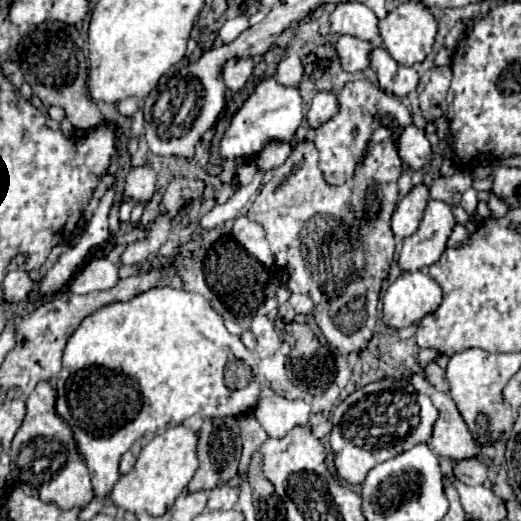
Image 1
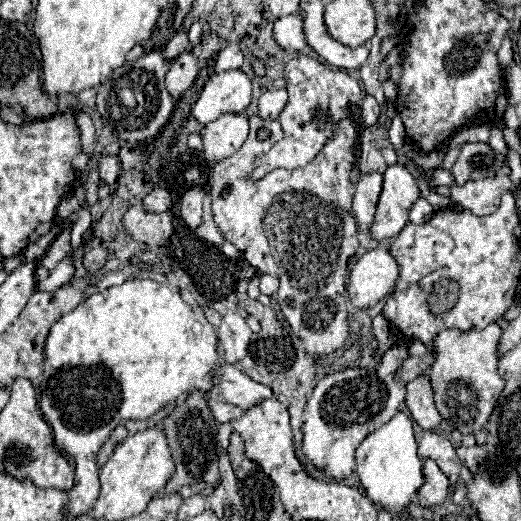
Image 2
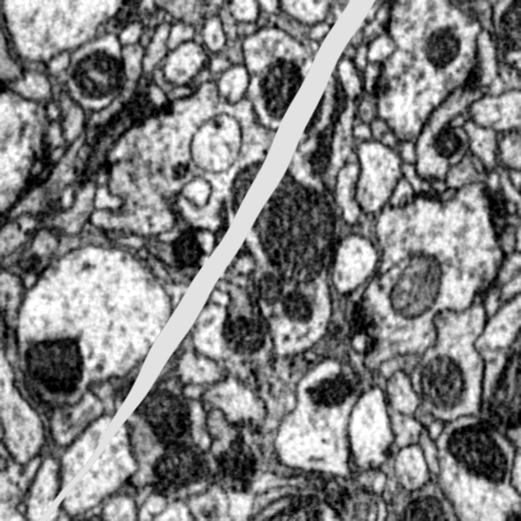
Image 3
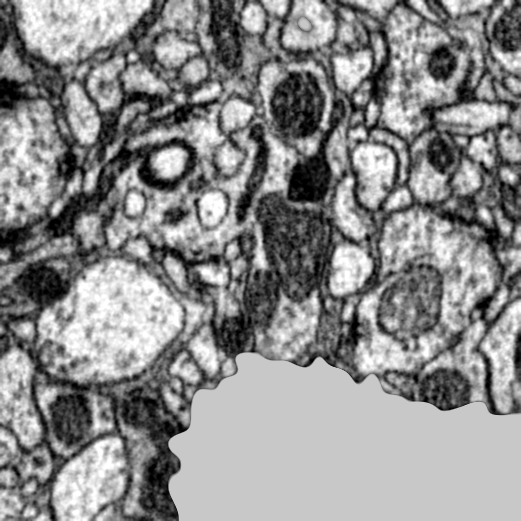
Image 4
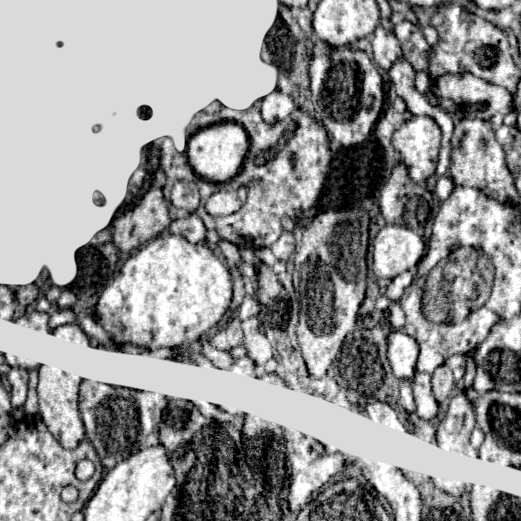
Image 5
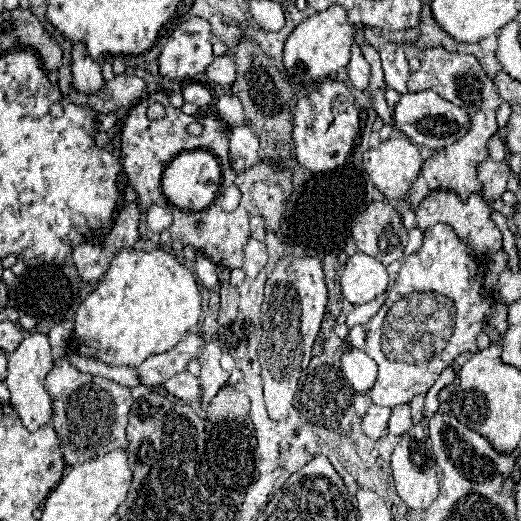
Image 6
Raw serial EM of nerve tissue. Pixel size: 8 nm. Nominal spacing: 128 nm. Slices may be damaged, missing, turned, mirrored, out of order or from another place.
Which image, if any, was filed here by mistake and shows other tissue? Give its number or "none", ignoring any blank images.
none

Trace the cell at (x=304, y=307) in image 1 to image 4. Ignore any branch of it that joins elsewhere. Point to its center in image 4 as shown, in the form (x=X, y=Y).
(x=237, y=266)

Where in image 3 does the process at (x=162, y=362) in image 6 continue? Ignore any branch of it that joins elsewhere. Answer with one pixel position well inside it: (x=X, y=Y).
(x=194, y=369)

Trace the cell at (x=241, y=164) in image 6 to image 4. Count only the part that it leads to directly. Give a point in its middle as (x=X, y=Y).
(x=237, y=113)

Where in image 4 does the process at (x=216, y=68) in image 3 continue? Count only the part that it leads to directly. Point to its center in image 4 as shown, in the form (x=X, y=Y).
(x=209, y=92)

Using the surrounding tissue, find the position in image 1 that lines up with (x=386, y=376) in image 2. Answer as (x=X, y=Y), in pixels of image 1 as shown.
(x=409, y=399)

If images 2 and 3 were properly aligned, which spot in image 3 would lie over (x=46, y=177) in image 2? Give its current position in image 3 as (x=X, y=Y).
(x=9, y=151)

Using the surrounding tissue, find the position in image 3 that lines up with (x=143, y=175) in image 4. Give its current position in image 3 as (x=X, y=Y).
(x=128, y=158)

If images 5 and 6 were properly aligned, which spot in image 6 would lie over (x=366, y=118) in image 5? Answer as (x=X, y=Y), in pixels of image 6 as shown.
(x=342, y=144)

